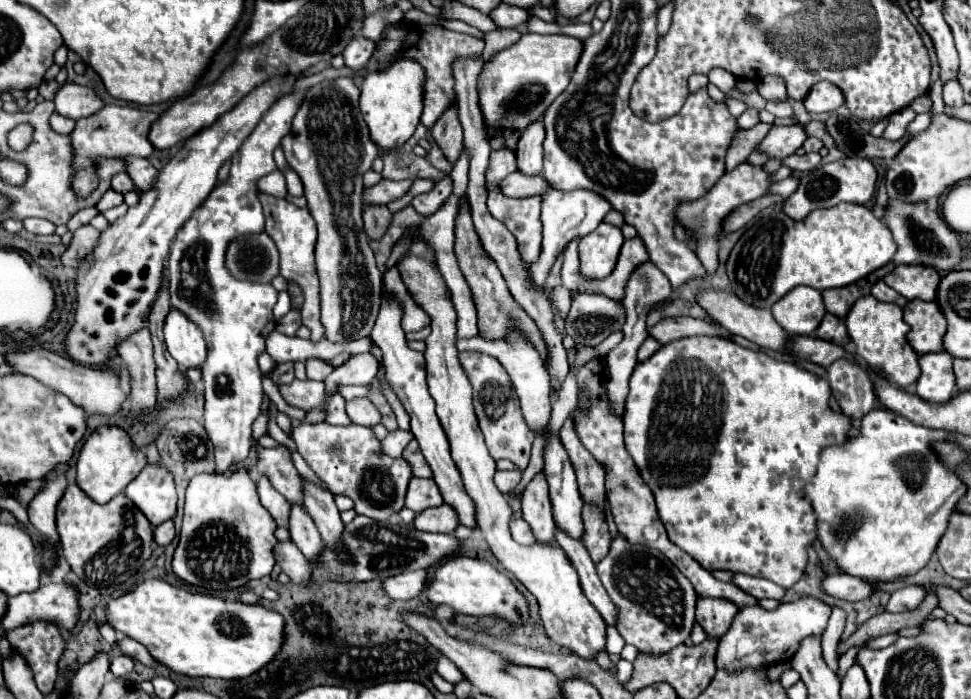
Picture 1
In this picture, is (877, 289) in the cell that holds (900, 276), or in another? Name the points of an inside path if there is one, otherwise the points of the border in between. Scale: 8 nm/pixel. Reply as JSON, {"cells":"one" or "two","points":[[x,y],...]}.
{"cells":"two","points":[[884,279],[886,281],[886,284],[890,285],[890,288],[896,290],[896,292],[898,292],[898,294],[901,294],[907,301]]}

